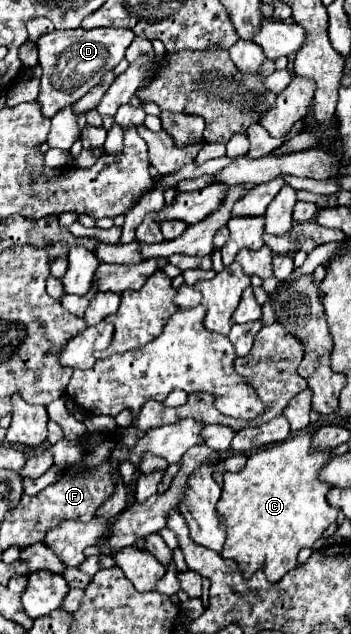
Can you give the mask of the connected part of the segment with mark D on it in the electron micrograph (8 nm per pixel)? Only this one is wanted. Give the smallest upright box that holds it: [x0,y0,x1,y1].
[37,29,135,117]

